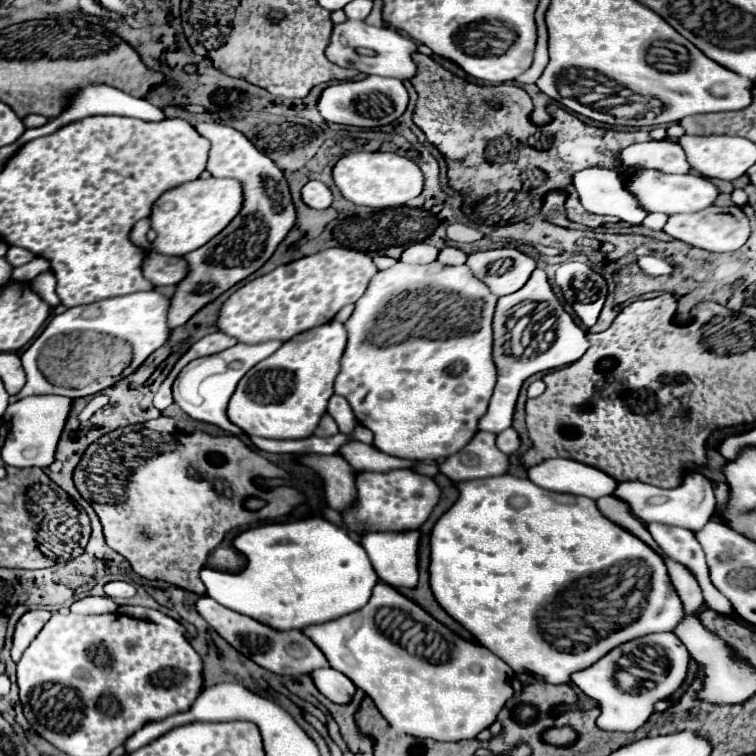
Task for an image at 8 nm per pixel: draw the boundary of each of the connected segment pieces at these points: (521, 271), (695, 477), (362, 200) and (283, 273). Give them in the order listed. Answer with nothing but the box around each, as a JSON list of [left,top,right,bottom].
[[466,249,536,297],[616,473,714,533],[334,153,422,209],[216,247,378,345]]

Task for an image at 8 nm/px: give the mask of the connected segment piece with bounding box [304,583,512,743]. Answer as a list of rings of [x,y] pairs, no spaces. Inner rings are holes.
[[[378,583],[374,587],[370,601],[360,611],[344,615],[332,623],[322,623],[320,627],[308,627],[304,635],[324,653],[332,669],[344,673],[374,701],[380,715],[396,731],[414,735],[418,739],[446,743],[472,739],[496,721],[498,711],[512,697],[508,677],[512,675],[512,669],[502,659],[486,651],[486,647],[460,639],[386,583]],[[396,609],[408,613],[410,617],[416,615],[420,623],[436,631],[434,635],[440,637],[440,645],[432,647],[432,655],[426,655],[424,659],[408,653],[412,651],[412,647],[408,647],[410,619],[400,615]],[[376,613],[378,623],[374,623]],[[390,639],[396,639],[396,643]]]

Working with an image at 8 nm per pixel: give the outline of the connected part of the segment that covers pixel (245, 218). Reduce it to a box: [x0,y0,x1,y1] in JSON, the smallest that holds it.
[170,123,296,329]

